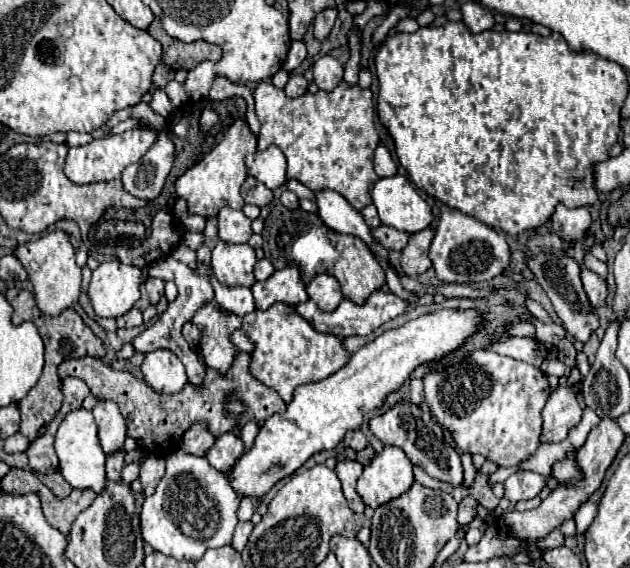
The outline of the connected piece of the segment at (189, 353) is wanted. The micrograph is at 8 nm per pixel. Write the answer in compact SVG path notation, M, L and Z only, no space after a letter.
M166 256L166 258L156 260L156 262L148 268L148 274L154 276L154 278L174 280L176 286L178 286L178 298L176 298L174 302L170 302L168 308L166 308L166 312L164 312L150 328L146 328L144 332L140 332L140 334L134 338L132 344L134 344L136 352L142 352L142 354L154 352L154 350L160 350L160 348L172 350L172 352L182 360L182 364L186 366L188 372L196 372L196 376L190 378L190 382L192 382L192 384L202 384L204 374L206 374L206 366L202 364L202 360L200 360L196 348L190 346L190 344L182 338L182 326L192 320L192 316L196 314L198 308L202 308L204 304L208 304L208 302L214 300L214 290L212 290L212 284L210 284L210 280L208 280L208 266L198 264L198 270L190 270L186 264L174 260L172 256Z

